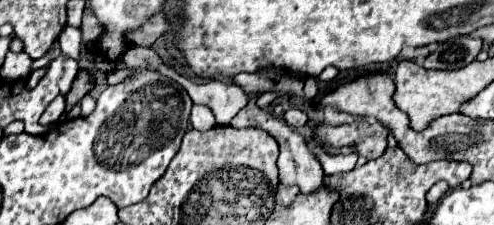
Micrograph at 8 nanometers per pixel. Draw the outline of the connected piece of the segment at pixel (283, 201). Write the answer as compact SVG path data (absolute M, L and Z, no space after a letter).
M278 183L278 193L276 193L276 203L280 205L288 205L294 197L296 197L298 189L296 187L284 187L282 183Z

